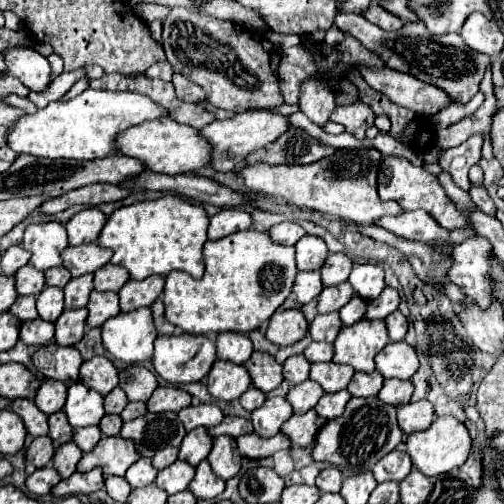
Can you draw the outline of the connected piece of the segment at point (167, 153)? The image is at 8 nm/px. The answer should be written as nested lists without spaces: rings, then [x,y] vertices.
[[[170,117],[146,121],[140,127],[130,127],[118,135],[118,151],[140,159],[150,171],[156,173],[192,173],[200,167],[210,167],[210,143],[198,135],[198,129],[182,125]]]

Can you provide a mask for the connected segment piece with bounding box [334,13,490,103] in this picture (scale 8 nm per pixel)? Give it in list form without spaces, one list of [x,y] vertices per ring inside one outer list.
[[[338,13],[336,23],[338,29],[354,35],[366,49],[378,51],[386,65],[394,71],[402,71],[408,75],[414,75],[430,85],[436,85],[440,89],[450,89],[450,97],[454,101],[466,103],[470,101],[478,91],[480,91],[480,81],[490,65],[490,57],[482,55],[478,51],[472,51],[466,47],[464,39],[456,33],[450,35],[430,35],[428,29],[418,21],[418,23],[406,23],[402,31],[382,31],[378,25],[372,25],[368,19],[362,15],[344,15]]]

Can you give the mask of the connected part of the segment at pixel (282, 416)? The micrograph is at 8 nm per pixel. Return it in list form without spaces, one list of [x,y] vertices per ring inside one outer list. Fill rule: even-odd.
[[[268,397],[262,407],[258,407],[250,421],[254,433],[260,437],[272,437],[280,431],[280,425],[292,417],[292,405],[284,397]]]

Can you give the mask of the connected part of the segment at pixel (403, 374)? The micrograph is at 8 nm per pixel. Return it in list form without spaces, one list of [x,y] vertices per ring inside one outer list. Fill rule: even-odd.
[[[406,341],[388,343],[376,355],[376,369],[384,375],[384,379],[388,379],[388,377],[410,379],[418,369],[416,351]]]

